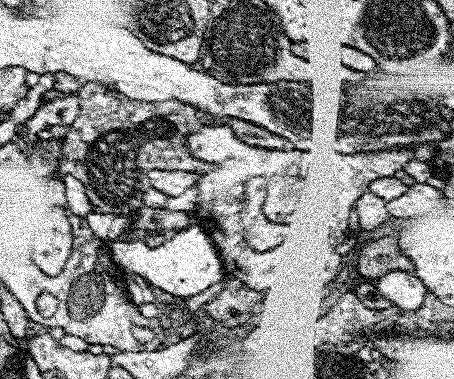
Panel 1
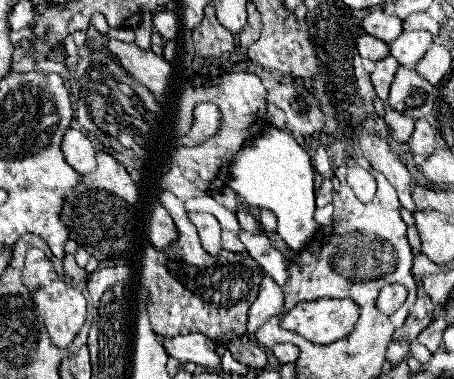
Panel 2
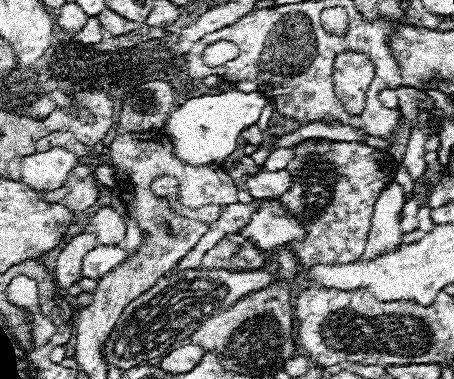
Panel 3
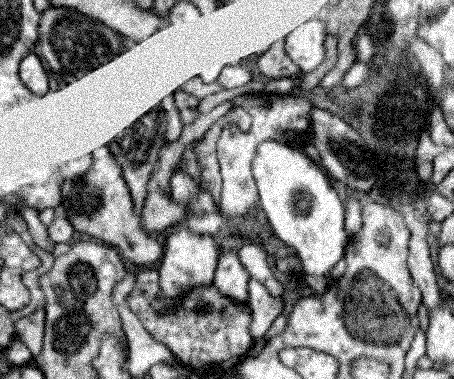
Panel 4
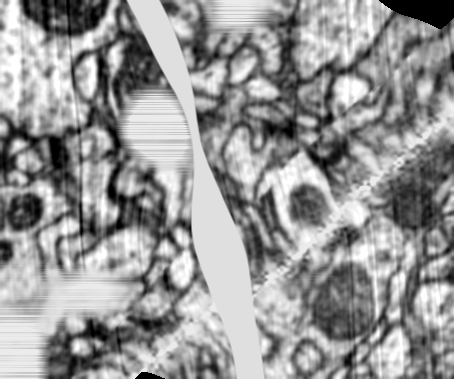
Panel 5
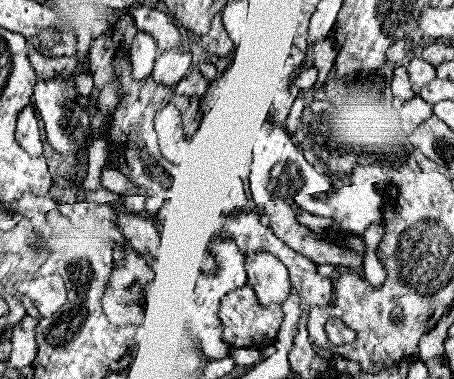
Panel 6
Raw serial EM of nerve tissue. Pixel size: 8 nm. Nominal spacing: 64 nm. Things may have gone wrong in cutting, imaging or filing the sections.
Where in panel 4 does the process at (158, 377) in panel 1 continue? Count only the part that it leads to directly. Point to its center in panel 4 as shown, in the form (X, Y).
(421, 266)

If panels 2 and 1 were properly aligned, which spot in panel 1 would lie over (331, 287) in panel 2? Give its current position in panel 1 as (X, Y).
(79, 260)

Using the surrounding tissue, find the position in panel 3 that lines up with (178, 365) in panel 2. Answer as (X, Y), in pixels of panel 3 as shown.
(405, 223)

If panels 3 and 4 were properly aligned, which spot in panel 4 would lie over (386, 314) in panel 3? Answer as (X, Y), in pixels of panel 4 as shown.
(89, 323)

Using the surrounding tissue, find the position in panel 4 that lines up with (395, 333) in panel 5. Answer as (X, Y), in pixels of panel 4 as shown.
(441, 324)

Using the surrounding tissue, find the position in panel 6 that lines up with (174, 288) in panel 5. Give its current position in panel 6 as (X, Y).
(276, 292)

